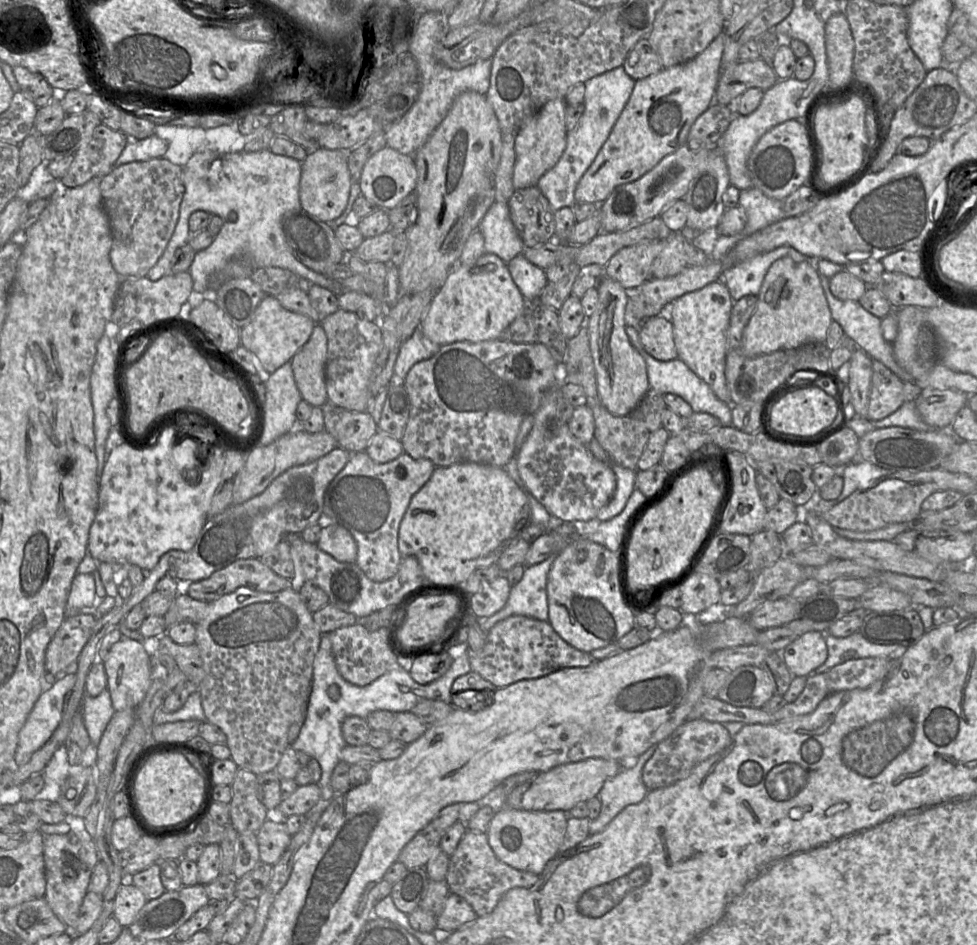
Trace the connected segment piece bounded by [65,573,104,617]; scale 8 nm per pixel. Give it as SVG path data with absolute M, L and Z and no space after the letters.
M76 574L66 601L65 617L91 610L95 607L97 599L104 598L96 595L93 574Z

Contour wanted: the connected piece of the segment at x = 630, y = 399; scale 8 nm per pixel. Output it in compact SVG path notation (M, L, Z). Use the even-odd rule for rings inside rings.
M604 277L598 285L599 303L589 321L589 338L597 374L597 389L603 405L615 416L631 413L650 389L644 358L626 334L625 308L628 291L620 283Z

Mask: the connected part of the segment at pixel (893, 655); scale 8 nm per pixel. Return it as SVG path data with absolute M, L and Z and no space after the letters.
M855 632L844 638L825 633L828 657L812 674L822 674L836 665L861 658L896 659L905 652L905 647L873 644L860 633Z

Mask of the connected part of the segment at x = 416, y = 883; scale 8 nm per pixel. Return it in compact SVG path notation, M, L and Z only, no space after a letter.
M425 867L408 869L403 877L393 885L391 897L401 912L409 915L424 898L430 879Z

